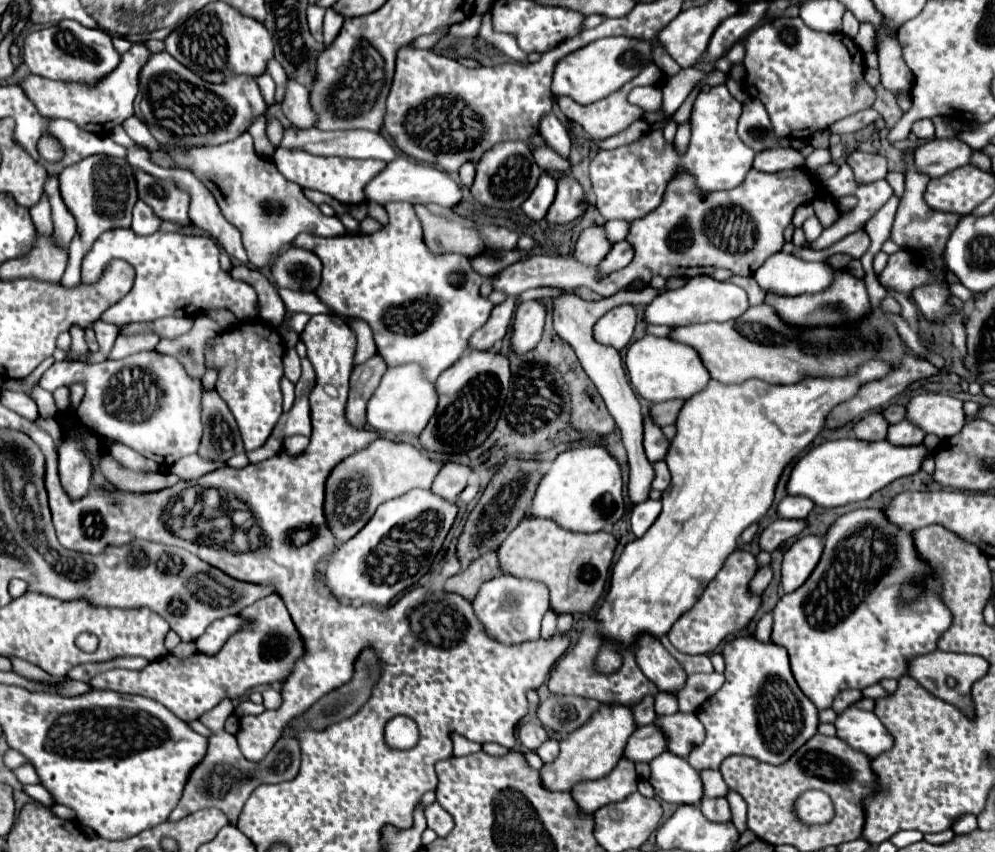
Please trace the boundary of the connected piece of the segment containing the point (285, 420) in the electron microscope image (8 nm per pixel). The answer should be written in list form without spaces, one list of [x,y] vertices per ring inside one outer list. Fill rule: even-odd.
[[[303,358],[301,364],[303,364],[303,374],[301,374],[301,380],[295,386],[293,408],[279,418],[279,422],[275,424],[267,442],[261,448],[247,454],[251,462],[261,462],[261,456],[275,456],[277,448],[283,448],[283,438],[312,430],[309,392],[315,386],[315,374],[313,374],[311,362],[307,358]]]

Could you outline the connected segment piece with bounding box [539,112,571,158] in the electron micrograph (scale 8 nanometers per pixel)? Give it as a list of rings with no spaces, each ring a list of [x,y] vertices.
[[[549,112],[541,118],[541,126],[539,126],[539,132],[541,136],[549,142],[549,146],[553,146],[561,156],[569,156],[569,150],[571,150],[571,138],[565,130],[565,126],[561,124],[561,120]]]

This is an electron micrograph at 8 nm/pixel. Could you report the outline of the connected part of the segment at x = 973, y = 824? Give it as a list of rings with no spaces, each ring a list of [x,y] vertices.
[[[965,814],[965,816],[961,816],[961,818],[957,818],[955,822],[953,822],[953,826],[951,826],[951,830],[955,832],[955,834],[969,834],[969,832],[973,832],[977,828],[977,820],[975,820],[975,816],[971,814]]]

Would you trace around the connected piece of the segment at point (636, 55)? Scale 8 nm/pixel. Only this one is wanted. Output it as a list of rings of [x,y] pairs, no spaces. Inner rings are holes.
[[[611,36],[587,44],[583,50],[575,50],[555,66],[551,92],[555,96],[571,96],[579,104],[591,104],[607,94],[619,90],[631,78],[635,78],[647,64],[653,62],[653,44],[649,40]]]

